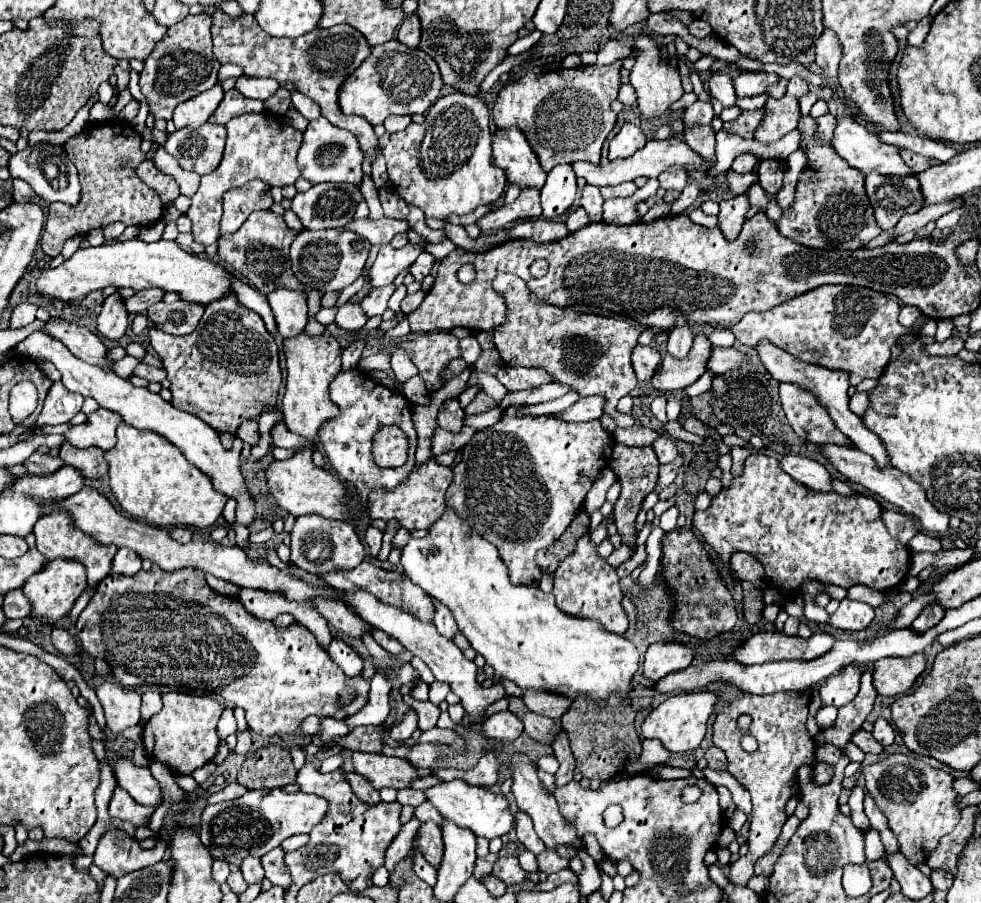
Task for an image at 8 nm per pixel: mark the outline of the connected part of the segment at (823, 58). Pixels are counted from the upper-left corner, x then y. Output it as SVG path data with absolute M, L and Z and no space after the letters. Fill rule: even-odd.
M824 28L822 36L816 40L816 64L832 82L838 78L840 54L842 46L838 44L838 36L832 32L832 28Z

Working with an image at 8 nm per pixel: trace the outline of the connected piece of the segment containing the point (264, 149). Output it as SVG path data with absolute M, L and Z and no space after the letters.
M252 112L252 114L242 114L238 118L232 118L228 124L228 138L226 138L226 150L224 150L224 158L220 162L220 166L208 174L208 176L202 176L200 180L200 188L198 192L192 196L192 206L188 210L188 218L192 220L192 236L194 236L194 242L198 244L204 244L204 246L210 246L218 240L220 236L220 216L222 216L222 194L230 188L236 188L236 186L242 186L246 184L248 180L252 178L260 178L264 182L268 182L270 186L288 186L288 184L294 184L298 178L300 178L300 170L296 166L296 154L298 154L298 148L302 144L302 132L296 132L296 128L292 128L284 116L274 116L274 114L268 114L268 112Z

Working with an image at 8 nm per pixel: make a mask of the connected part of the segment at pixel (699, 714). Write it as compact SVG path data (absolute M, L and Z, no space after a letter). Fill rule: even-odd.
M708 690L670 696L658 708L654 708L648 714L648 718L642 722L642 736L644 738L658 738L668 752L688 752L688 750L694 750L704 740L706 724L708 724L708 718L710 718L712 710L714 710L716 700L718 700L718 694L708 692Z

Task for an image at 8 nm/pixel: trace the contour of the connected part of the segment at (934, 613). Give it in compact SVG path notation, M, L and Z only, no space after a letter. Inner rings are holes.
M926 606L922 612L920 612L920 616L912 622L912 630L914 632L928 632L930 628L934 628L940 620L942 620L942 616L944 616L944 610L940 608L940 606Z

